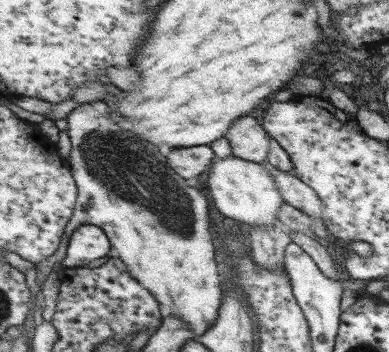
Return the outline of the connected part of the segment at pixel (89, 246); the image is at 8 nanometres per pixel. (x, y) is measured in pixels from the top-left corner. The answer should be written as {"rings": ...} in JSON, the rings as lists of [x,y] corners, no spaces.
{"rings":[[[81,225],[74,232],[67,257],[63,260],[66,268],[84,268],[84,265],[108,257],[113,242],[105,228],[94,225]]]}

